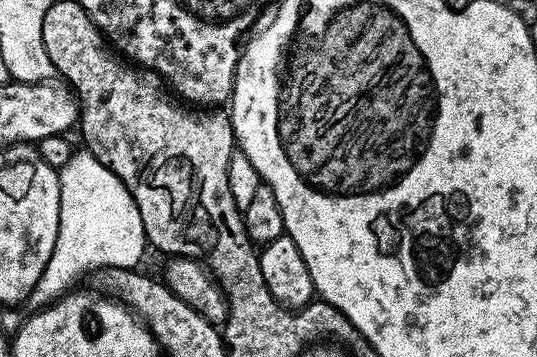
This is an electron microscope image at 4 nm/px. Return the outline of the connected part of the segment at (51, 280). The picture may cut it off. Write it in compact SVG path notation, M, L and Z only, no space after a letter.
M87 150L73 151L70 162L59 169L60 174L60 229L58 238L54 242L54 254L50 254L50 262L46 262L46 270L42 270L42 278L29 294L26 304L29 309L39 310L59 300L73 287L72 284L80 275L91 274L101 268L136 268L139 260L144 256L146 241L142 214L134 202L132 193L116 177L110 169L102 166L98 158L94 158Z

